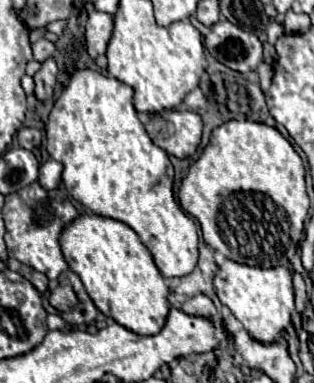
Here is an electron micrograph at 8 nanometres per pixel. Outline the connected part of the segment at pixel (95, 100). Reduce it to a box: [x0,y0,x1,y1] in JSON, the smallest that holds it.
[45,69,199,277]

